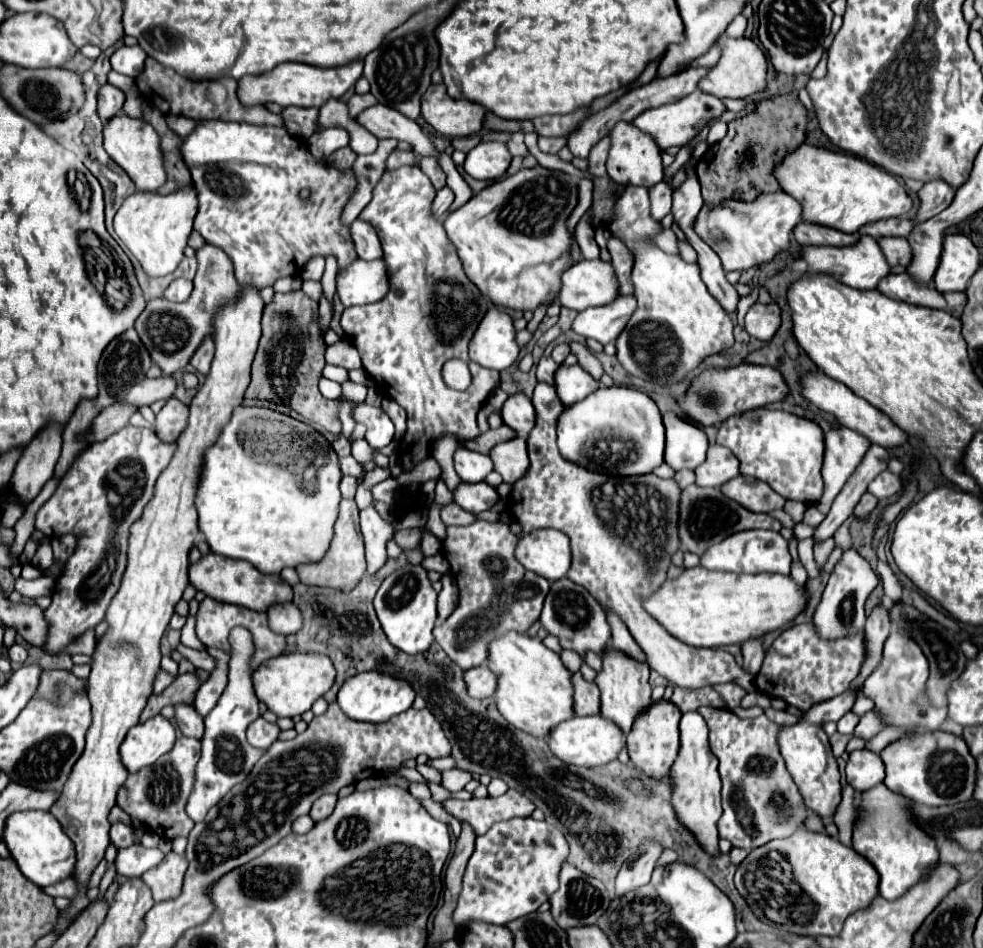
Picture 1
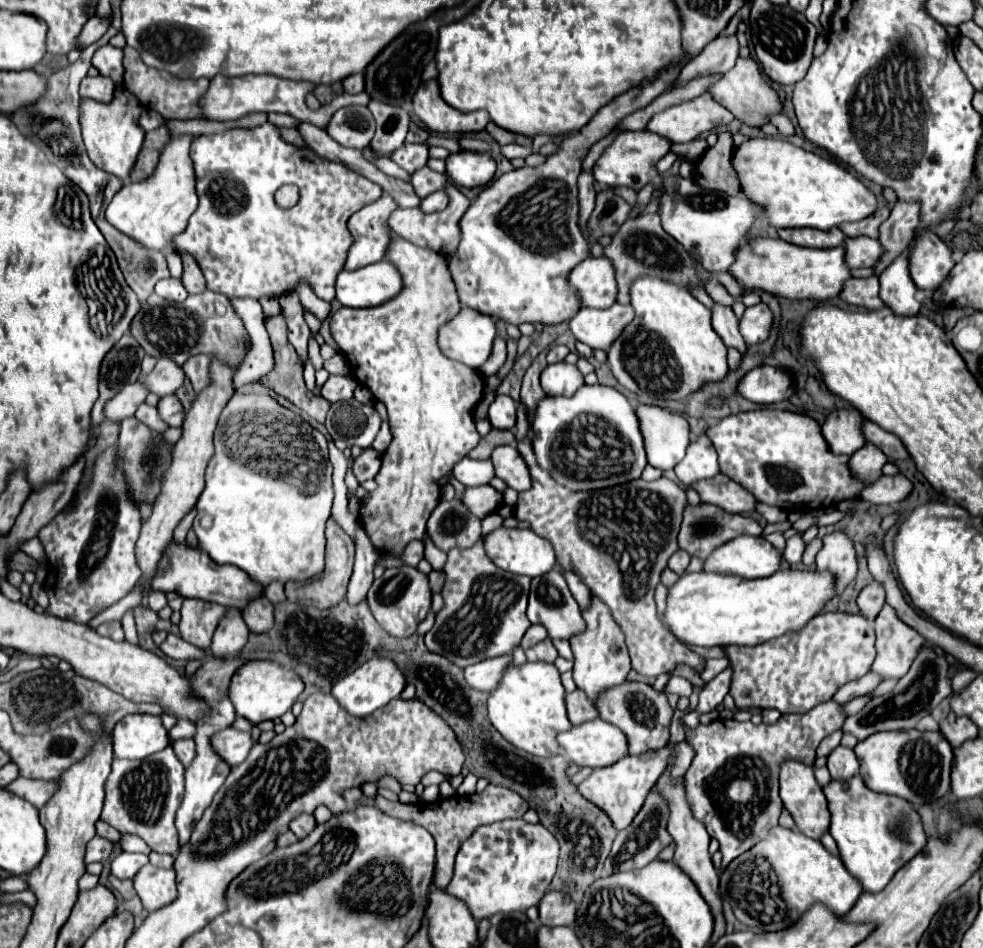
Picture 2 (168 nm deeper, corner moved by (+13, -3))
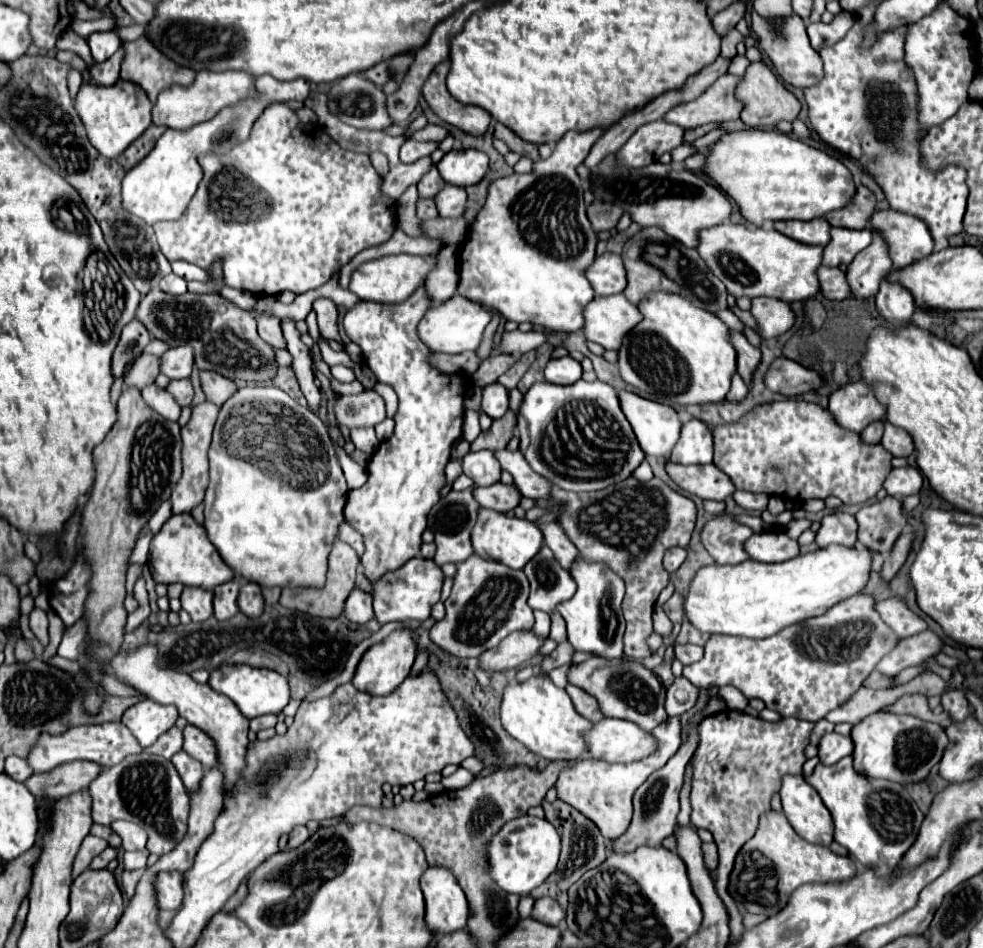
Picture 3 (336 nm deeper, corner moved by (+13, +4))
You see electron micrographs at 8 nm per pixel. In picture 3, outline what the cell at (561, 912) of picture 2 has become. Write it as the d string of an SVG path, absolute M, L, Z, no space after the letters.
M542 897L534 903L534 909L532 909L532 919L540 921L540 923L546 923L546 925L552 925L556 927L562 919L566 917L566 913L560 909L558 901L550 899L550 897Z

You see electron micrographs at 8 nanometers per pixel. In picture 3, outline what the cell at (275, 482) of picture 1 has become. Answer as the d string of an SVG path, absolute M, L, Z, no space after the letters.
M278 387L238 389L238 393L220 407L208 457L210 485L204 497L204 527L234 573L260 587L322 589L326 583L328 555L344 519L342 509L348 487L320 417L308 407L300 407Z

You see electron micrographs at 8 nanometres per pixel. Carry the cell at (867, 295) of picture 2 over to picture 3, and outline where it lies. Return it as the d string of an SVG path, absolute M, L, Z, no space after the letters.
M818 267L818 283L820 293L830 301L840 301L848 297L848 283L844 273L838 267Z

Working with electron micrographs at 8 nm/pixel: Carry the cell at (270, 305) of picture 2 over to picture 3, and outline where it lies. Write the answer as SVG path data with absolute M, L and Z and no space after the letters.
M260 313L260 315L256 315L256 321L258 321L258 333L262 335L264 341L268 341L276 349L286 349L286 339L282 337L278 317L274 317L270 313Z

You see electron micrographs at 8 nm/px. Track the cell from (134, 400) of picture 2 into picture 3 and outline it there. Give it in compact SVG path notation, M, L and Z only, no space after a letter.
M140 355L136 359L136 363L132 365L130 373L126 375L124 383L126 385L136 385L138 389L146 387L146 385L152 385L154 379L158 377L160 373L160 357L156 355Z

